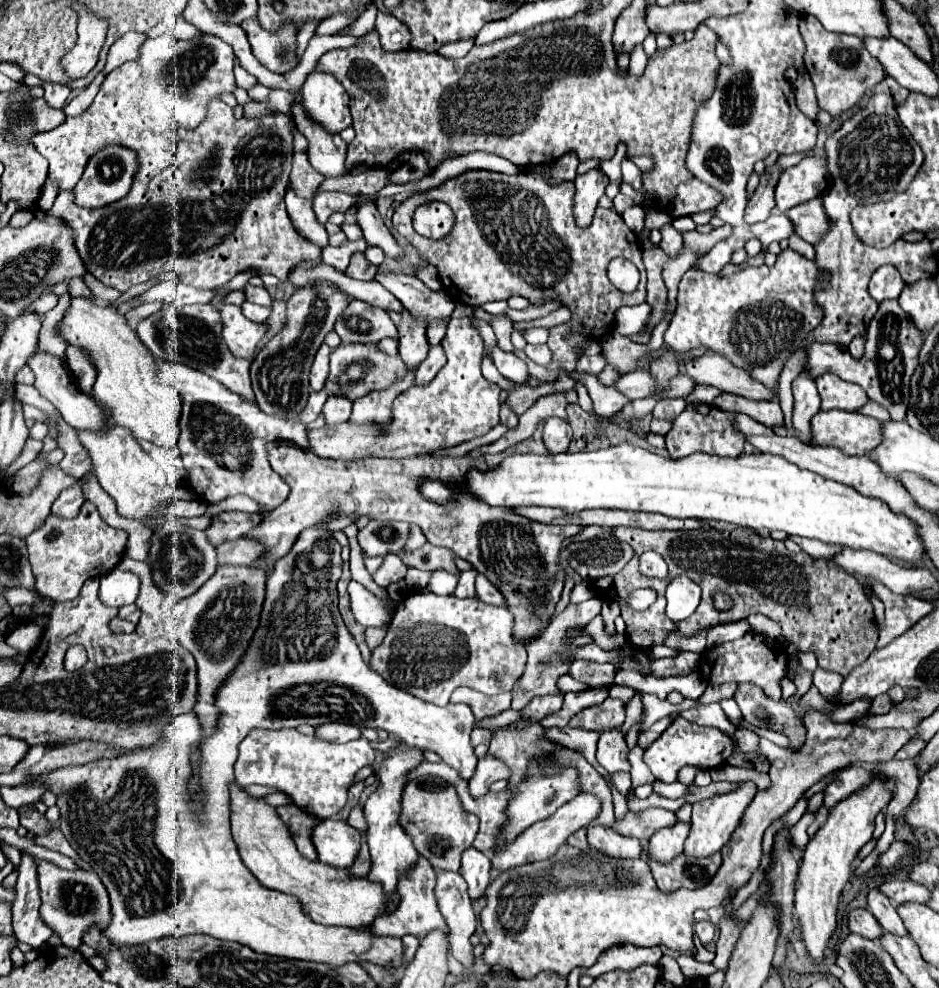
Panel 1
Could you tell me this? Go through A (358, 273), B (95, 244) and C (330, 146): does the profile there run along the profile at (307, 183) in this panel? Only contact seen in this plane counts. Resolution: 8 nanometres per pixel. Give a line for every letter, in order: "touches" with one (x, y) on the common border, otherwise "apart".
A: apart
B: touches (292, 156)
C: touches (307, 153)

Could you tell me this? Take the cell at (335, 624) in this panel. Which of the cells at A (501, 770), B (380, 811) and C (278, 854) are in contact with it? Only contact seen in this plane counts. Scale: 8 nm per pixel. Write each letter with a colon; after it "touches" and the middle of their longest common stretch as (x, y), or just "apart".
A: touches (475, 769)
B: touches (414, 746)
C: touches (272, 888)

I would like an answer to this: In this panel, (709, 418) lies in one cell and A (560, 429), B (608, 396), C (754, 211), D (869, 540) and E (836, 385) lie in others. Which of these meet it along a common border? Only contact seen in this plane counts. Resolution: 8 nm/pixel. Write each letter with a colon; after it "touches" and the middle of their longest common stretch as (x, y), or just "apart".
A: apart
B: apart
C: apart
D: touches (707, 454)
E: apart

